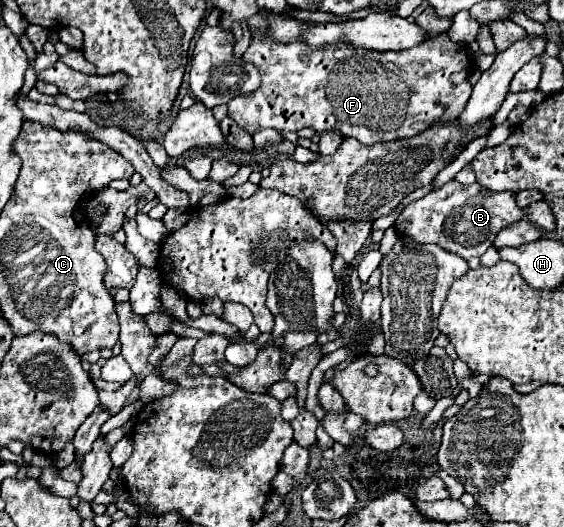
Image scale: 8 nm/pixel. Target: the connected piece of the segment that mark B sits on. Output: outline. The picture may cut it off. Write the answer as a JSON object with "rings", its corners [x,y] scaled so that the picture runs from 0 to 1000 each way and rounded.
{"rings":[[[794,343],[787,355],[759,366],[755,374],[730,381],[702,419],[702,438],[741,461],[777,461],[798,480],[823,491],[851,488],[865,469],[876,465],[876,450],[911,419],[922,419],[929,400],[915,389],[911,366],[876,366],[855,351],[816,351]]]}

